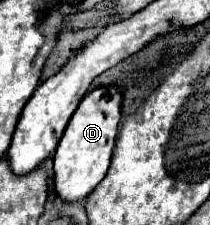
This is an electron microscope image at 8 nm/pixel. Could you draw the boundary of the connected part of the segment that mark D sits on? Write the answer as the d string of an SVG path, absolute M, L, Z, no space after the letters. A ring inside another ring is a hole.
M105 85L89 91L77 111L73 113L63 139L59 141L59 147L55 151L55 191L57 195L71 203L85 199L97 183L105 177L109 163L111 163L111 151L115 145L119 121L121 121L121 103L123 103L123 89L115 85Z

